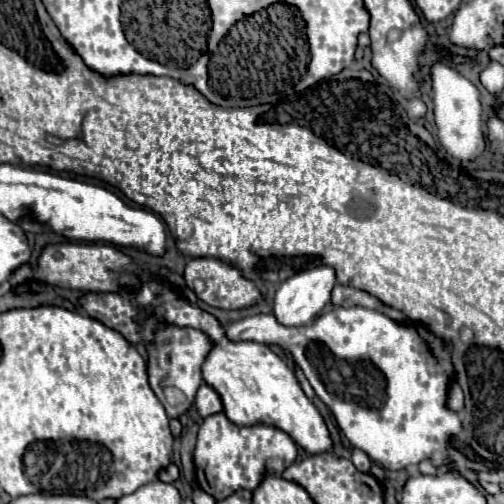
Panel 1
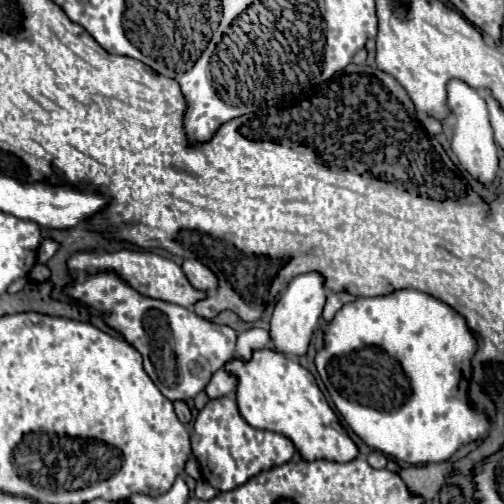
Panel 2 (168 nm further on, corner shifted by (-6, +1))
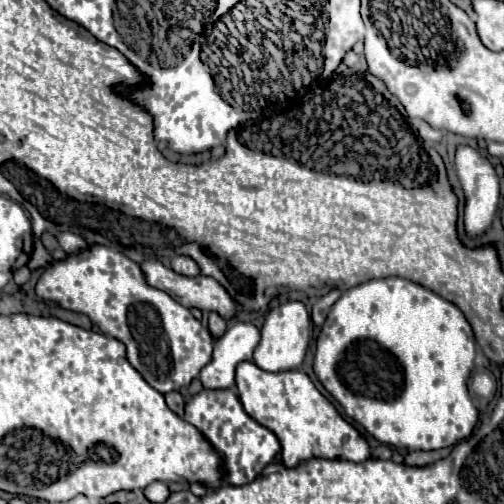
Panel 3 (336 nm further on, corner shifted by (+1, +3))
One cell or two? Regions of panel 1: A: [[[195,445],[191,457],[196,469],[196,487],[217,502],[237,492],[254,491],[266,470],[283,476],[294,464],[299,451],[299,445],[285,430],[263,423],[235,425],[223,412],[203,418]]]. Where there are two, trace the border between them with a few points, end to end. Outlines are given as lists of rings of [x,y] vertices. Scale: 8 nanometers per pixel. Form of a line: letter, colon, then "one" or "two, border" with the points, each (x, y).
A: one

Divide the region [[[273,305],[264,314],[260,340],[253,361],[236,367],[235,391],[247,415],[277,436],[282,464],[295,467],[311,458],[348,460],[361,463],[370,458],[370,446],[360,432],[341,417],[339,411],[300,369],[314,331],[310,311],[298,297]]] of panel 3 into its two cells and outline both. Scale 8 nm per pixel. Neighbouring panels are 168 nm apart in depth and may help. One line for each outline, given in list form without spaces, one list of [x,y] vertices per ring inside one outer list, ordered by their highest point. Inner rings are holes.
[[[287,297],[286,301],[276,305],[278,308],[273,310],[273,305],[264,314],[263,327],[260,329],[260,340],[254,350],[253,361],[262,370],[269,372],[279,372],[281,370],[300,369],[314,331],[310,311],[305,308],[305,304],[298,297],[291,300]]]
[[[243,361],[236,367],[235,384],[235,391],[247,415],[277,436],[284,466],[295,467],[311,458],[348,460],[355,463],[365,462],[370,458],[371,449],[366,439],[341,417],[332,402],[315,388],[311,378],[301,369],[269,372],[259,368],[255,361]]]

